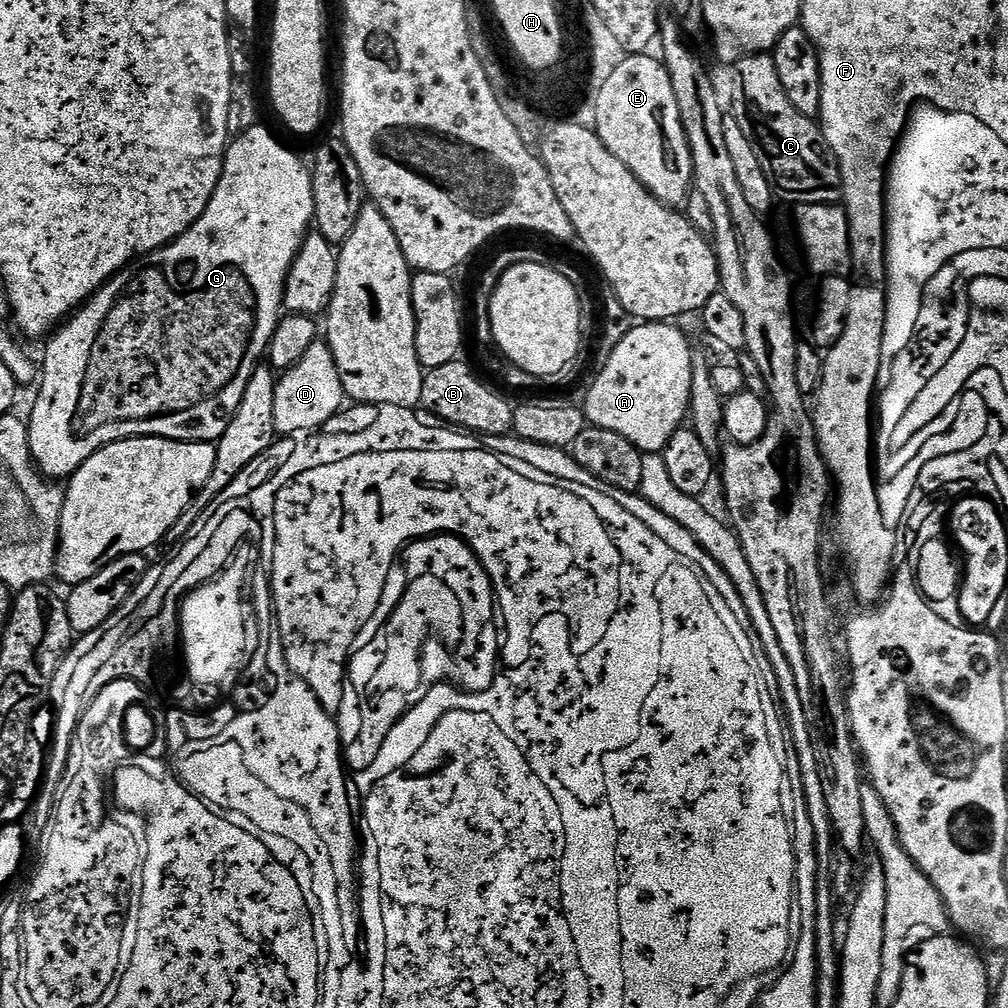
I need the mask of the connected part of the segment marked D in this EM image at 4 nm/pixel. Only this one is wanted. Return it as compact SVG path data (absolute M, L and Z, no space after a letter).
M318 342L310 346L304 357L276 381L274 394L276 431L280 434L308 434L313 430L320 430L331 416L345 407L345 404L342 378L338 374L338 366L334 362L332 351L329 350L327 343Z

